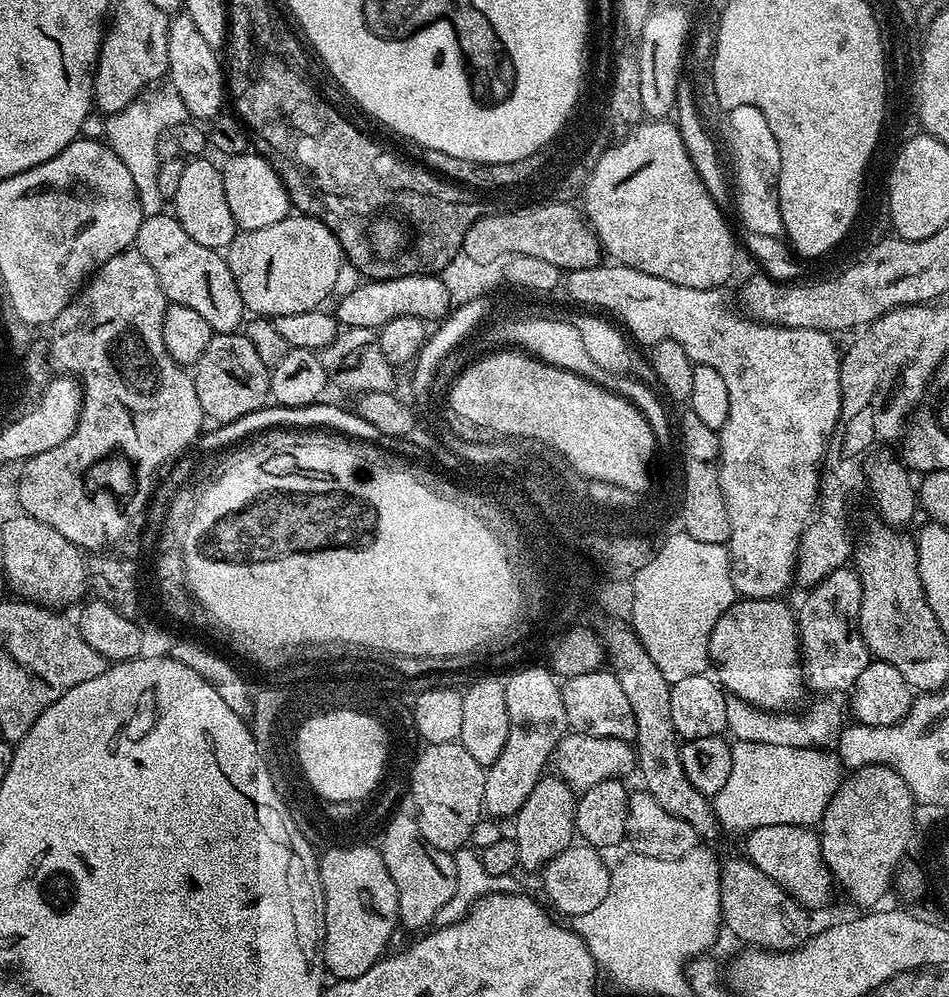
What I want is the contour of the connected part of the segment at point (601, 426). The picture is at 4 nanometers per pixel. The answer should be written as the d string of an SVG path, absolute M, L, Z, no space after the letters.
M489 352L492 352L489 356L481 355L473 360L446 393L446 399L462 419L472 424L485 424L490 431L501 432L504 438L540 441L560 453L567 464L576 464L576 468L592 472L592 476L604 476L604 480L616 480L616 484L628 484L628 488L644 488L644 460L648 460L648 448L658 448L658 441L646 418L626 402L626 398L614 394L605 385L590 382L570 370L550 366L526 352Z

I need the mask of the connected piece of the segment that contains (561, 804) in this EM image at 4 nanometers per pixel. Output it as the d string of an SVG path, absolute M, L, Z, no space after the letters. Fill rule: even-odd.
M555 774L540 777L538 786L530 790L530 798L522 802L522 810L514 817L516 833L514 839L518 846L520 868L540 870L551 862L556 855L562 854L574 844L576 836L576 801L577 793L572 787Z

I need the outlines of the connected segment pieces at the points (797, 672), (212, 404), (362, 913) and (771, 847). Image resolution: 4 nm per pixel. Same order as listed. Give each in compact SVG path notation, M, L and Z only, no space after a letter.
M737 599L718 618L714 630L710 630L708 659L714 669L715 679L721 688L733 697L744 700L767 712L787 713L806 693L804 673L800 666L800 634L798 616L788 609L787 599L770 600Z
M243 331L218 332L211 338L196 359L192 381L198 394L198 402L202 406L205 417L213 425L234 422L241 416L257 411L269 403L270 366L258 358L258 350L254 350L254 342L244 335Z
M364 844L349 852L320 856L318 888L322 893L323 967L336 980L358 978L389 951L388 943L400 924L398 890L390 882L390 870Z
M802 824L758 826L743 837L746 859L758 866L766 878L782 885L788 893L809 910L824 908L832 900L834 881L822 858L820 837L811 827Z

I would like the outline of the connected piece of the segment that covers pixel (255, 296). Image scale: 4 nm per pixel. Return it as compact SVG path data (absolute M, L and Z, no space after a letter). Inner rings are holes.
M289 214L262 230L237 231L228 243L226 259L245 309L260 318L320 308L323 300L333 295L338 270L346 263L332 231L313 217L299 214Z

